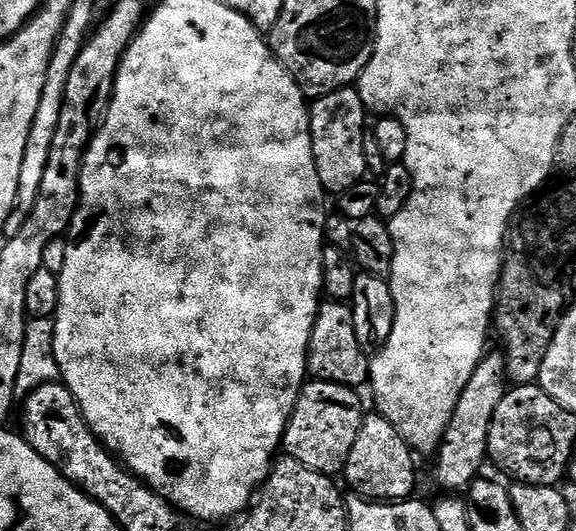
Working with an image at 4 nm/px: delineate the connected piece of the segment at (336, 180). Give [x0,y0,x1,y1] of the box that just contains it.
[308,86,368,197]

